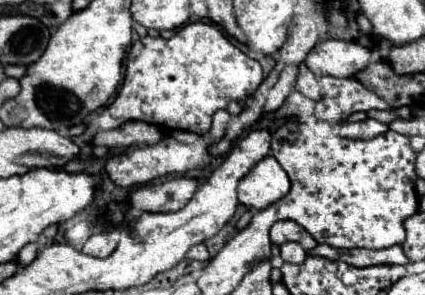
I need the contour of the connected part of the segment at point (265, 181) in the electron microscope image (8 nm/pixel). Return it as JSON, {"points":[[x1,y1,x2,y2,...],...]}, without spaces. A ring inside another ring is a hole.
{"points":[[266,156,240,180,238,200,244,206,260,210,280,200,288,190,290,190,290,180,286,172,272,156]]}

